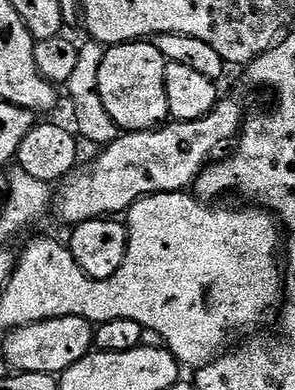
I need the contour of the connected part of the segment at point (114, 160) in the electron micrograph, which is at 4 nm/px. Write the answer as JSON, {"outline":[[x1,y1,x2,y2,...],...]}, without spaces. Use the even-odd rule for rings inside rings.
{"outline":[[222,97,207,115,196,121,170,121,152,131,119,134,119,139,112,140,103,151,101,148,93,156,91,167,83,166,59,195,57,192,56,211,58,207,59,217,69,225,89,219,118,217,121,211,122,214,129,212,132,204,149,195,193,188,202,168,237,140,243,118,241,105,234,99]]}

